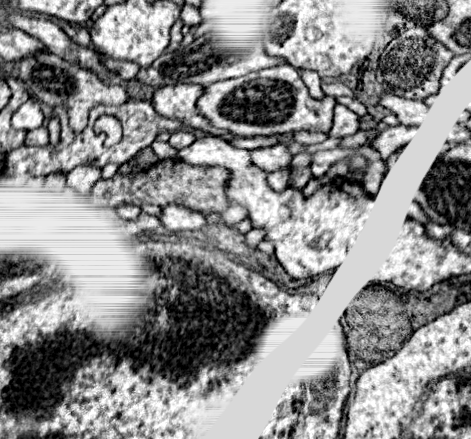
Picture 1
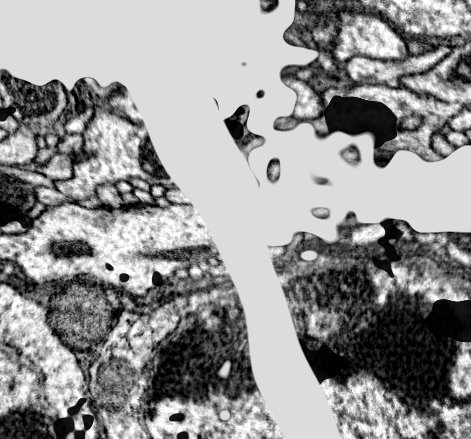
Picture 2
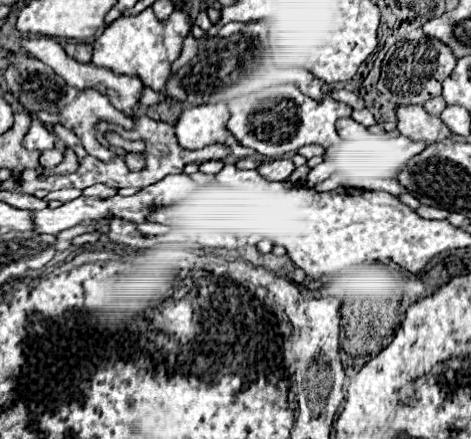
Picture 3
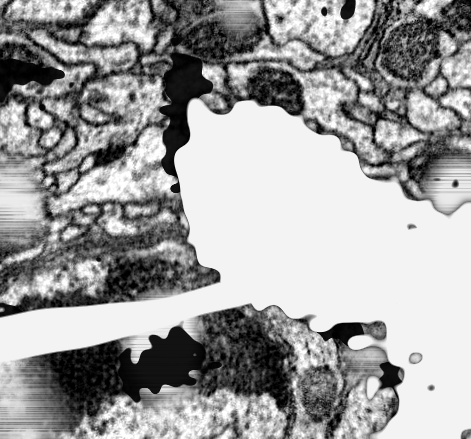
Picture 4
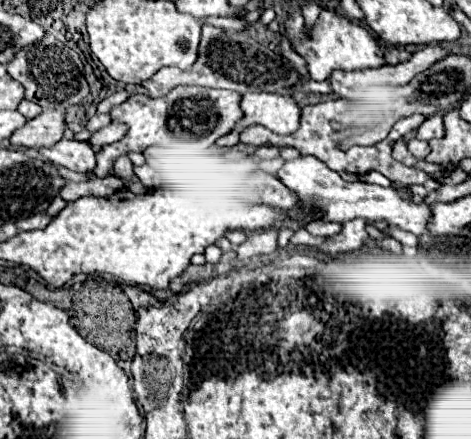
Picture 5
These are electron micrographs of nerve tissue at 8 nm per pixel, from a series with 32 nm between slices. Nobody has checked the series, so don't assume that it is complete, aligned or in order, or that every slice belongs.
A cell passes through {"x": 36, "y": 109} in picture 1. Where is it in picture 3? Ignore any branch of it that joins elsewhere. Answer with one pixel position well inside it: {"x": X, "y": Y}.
{"x": 37, "y": 137}

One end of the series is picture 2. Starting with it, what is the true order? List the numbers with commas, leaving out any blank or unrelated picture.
2, 4, 5, 3, 1

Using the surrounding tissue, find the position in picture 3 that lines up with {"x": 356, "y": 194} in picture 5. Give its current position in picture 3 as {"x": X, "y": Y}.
{"x": 119, "y": 203}

